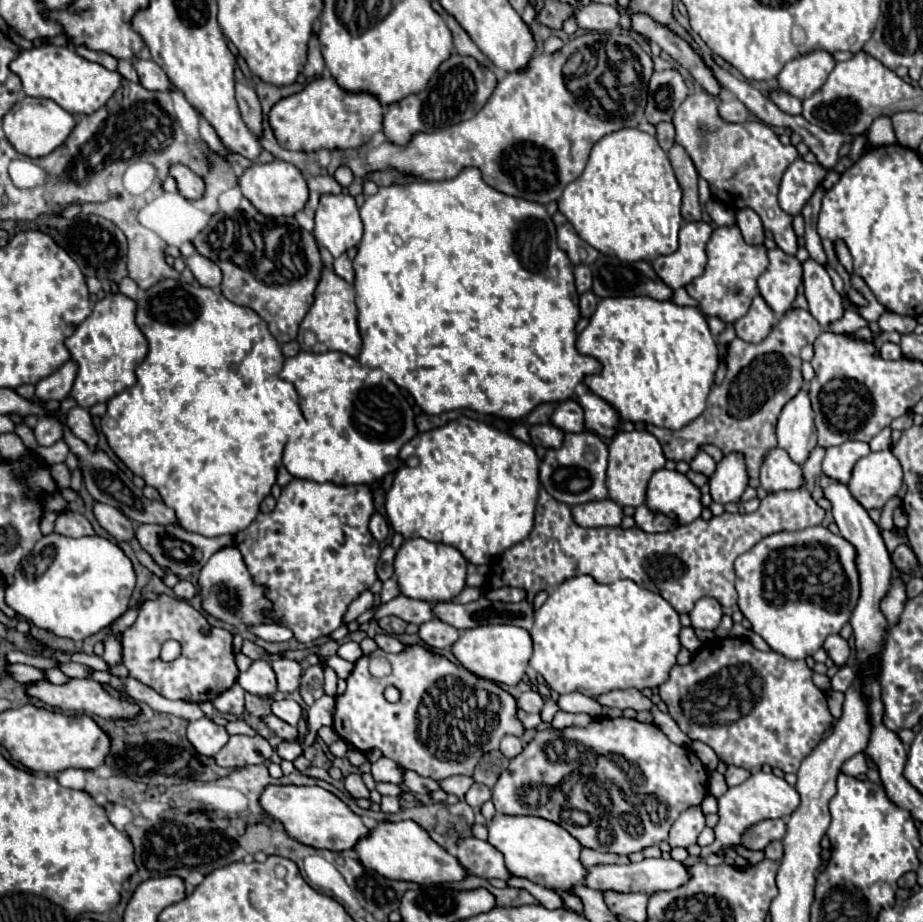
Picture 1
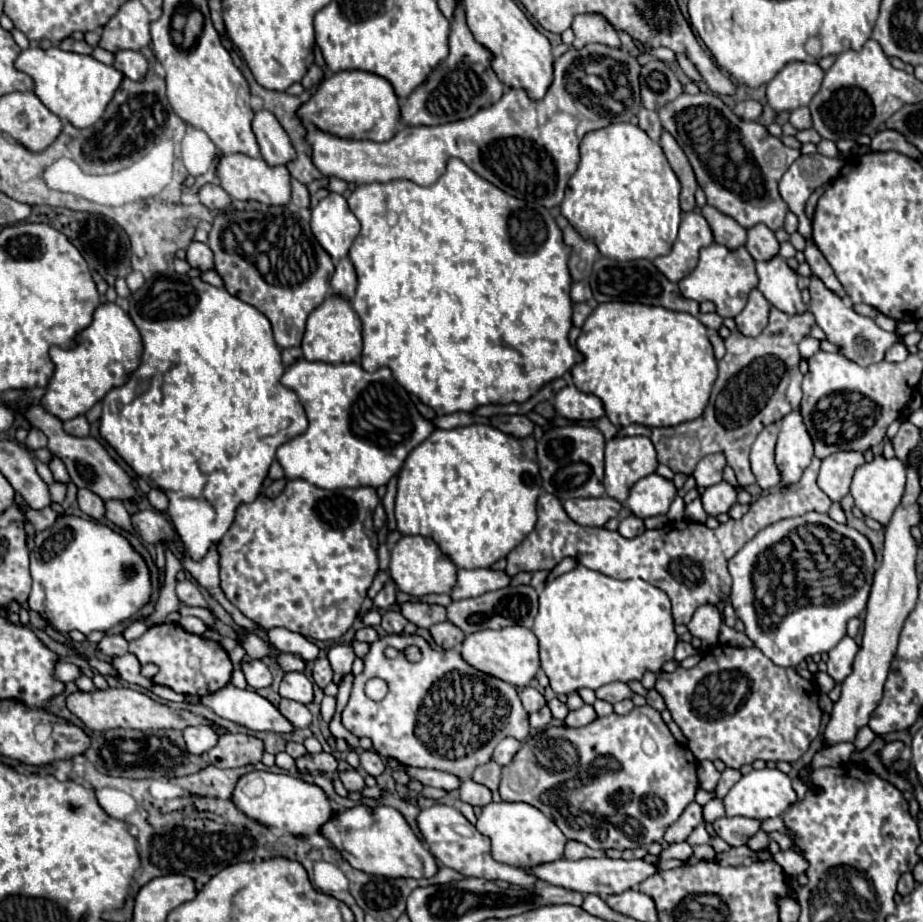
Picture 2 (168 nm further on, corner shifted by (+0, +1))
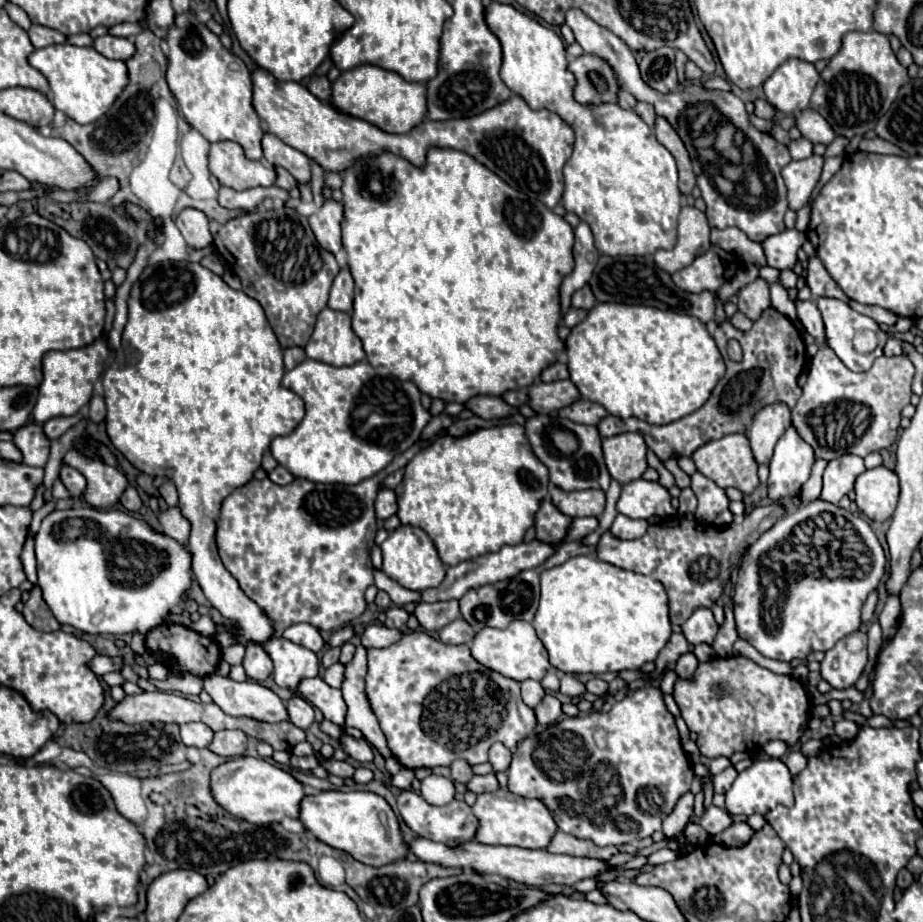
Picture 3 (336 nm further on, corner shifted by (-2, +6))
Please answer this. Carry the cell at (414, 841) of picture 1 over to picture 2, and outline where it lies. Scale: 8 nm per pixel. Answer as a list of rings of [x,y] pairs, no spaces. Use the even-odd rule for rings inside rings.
[[[358,804],[340,812],[322,824],[320,834],[356,868],[374,876],[390,878],[430,878],[438,872],[438,864],[428,848],[414,836],[404,816],[384,804],[376,808]]]

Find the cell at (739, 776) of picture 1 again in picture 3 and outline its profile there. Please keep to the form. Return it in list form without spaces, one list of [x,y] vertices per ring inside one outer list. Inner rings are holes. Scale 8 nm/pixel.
[[[728,767],[728,769],[724,769],[722,773],[714,775],[714,777],[712,777],[714,791],[716,791],[716,793],[726,793],[726,791],[732,787],[732,783],[734,783],[736,777],[738,777],[738,771],[736,771],[734,767]]]

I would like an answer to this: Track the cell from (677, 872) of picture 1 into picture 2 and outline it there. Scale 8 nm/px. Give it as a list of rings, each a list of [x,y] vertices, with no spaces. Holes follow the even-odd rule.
[[[582,858],[582,860],[554,860],[554,862],[544,862],[534,868],[530,868],[530,874],[534,874],[538,880],[548,882],[552,886],[562,886],[568,890],[576,890],[582,894],[598,894],[598,896],[608,896],[608,894],[620,894],[630,888],[638,888],[642,880],[652,876],[656,872],[654,864],[648,864],[644,860],[610,860],[610,858]]]

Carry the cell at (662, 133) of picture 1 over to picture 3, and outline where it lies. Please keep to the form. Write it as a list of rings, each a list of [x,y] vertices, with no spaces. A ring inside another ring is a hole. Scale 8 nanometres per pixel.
[[[638,103],[638,105],[636,105],[636,113],[638,113],[646,123],[648,123],[648,127],[650,127],[650,129],[654,129],[656,113],[654,113],[652,105],[648,105],[648,103]]]

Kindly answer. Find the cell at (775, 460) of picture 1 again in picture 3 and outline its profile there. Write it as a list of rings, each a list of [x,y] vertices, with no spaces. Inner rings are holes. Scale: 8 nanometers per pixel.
[[[770,405],[756,413],[748,441],[758,465],[768,465],[772,459],[772,449],[788,425],[790,411],[786,405]]]

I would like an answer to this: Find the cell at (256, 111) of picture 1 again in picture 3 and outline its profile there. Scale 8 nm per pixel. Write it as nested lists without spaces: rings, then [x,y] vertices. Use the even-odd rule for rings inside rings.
[[[264,133],[262,137],[262,149],[264,157],[274,167],[288,169],[298,183],[310,181],[310,169],[308,169],[308,157],[304,153],[292,149],[290,145],[284,145],[276,135]]]

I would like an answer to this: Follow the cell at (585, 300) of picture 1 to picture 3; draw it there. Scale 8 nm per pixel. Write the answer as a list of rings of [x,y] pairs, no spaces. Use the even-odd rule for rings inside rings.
[[[570,307],[570,309],[568,309],[568,313],[564,315],[564,325],[566,325],[566,327],[574,327],[574,325],[576,325],[576,323],[580,323],[584,317],[586,317],[586,311],[584,311],[584,309]]]

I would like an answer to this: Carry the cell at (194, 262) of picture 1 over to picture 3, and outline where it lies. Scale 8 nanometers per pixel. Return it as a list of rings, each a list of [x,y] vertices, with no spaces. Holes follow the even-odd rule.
[[[184,209],[176,219],[176,227],[184,235],[192,249],[204,249],[212,245],[212,235],[208,229],[208,217],[198,209]]]

